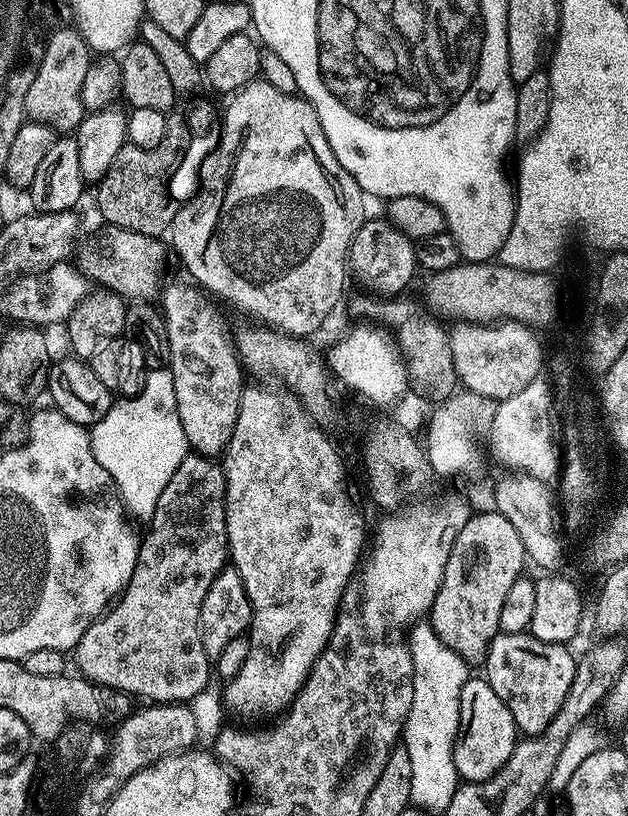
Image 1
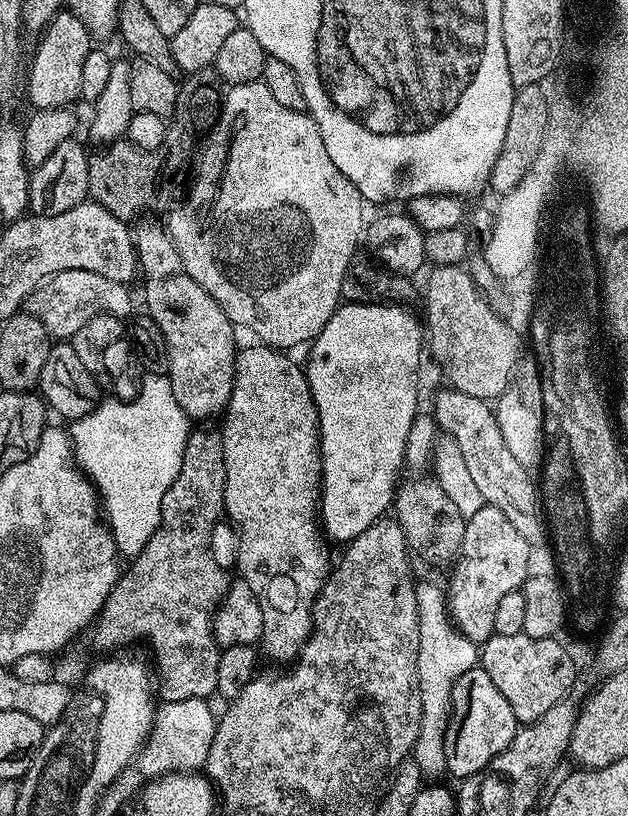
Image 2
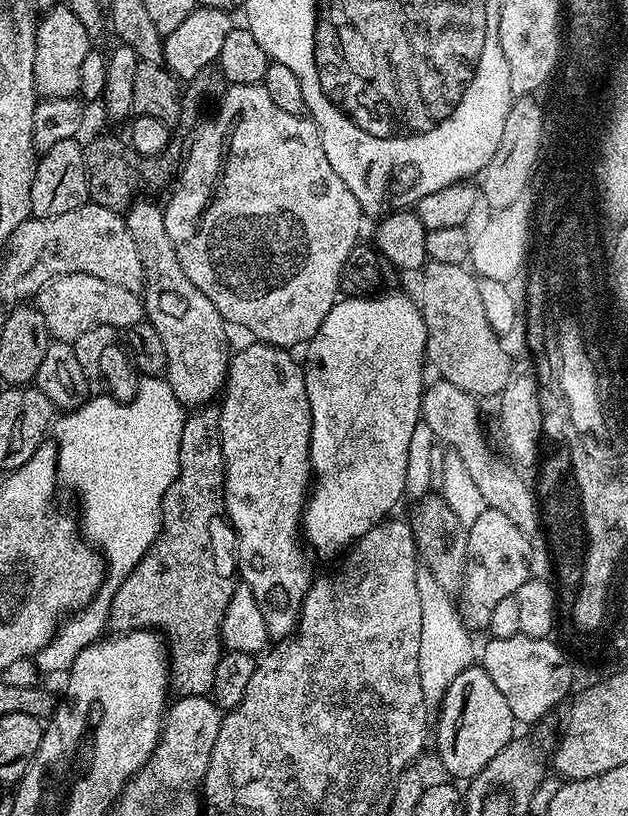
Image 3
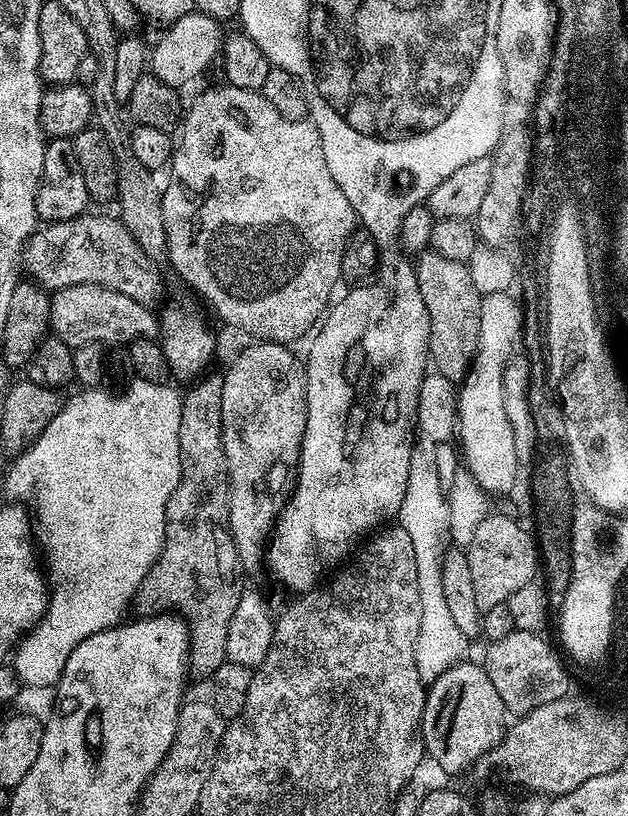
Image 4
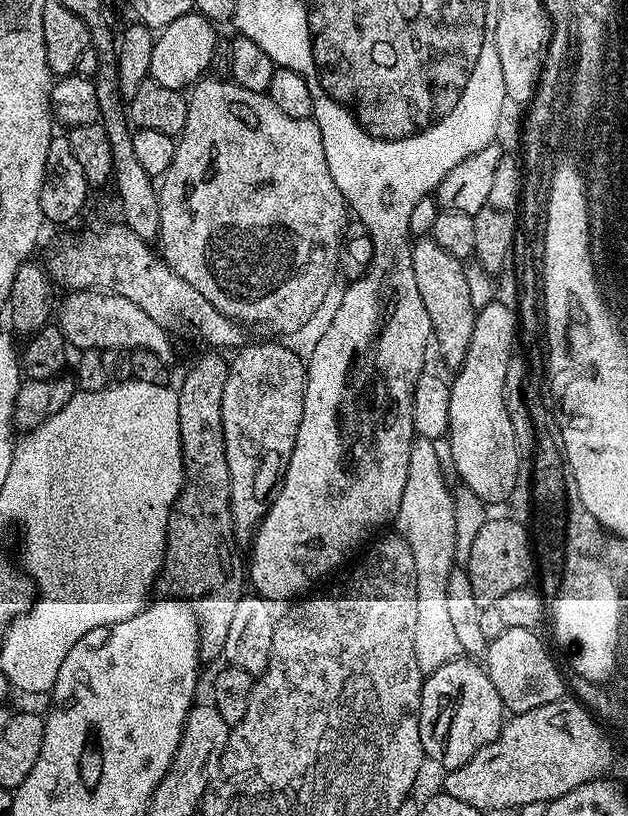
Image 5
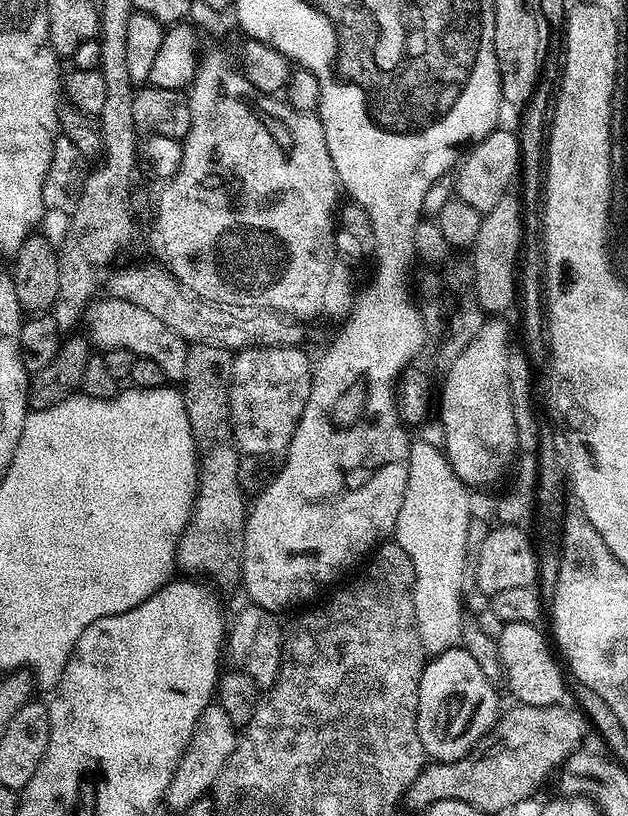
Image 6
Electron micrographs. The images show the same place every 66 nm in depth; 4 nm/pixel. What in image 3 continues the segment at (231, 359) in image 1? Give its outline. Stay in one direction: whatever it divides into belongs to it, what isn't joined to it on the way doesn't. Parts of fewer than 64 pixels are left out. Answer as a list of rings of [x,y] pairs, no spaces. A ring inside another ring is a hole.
[[[137,199],[126,213],[130,238],[134,238],[134,246],[138,246],[138,258],[142,258],[144,267],[144,315],[156,328],[165,347],[168,384],[185,409],[195,410],[211,405],[226,387],[230,359],[229,329],[214,302],[210,302],[210,298],[206,298],[206,294],[186,278],[186,270],[182,270],[182,262],[178,262],[174,242],[170,242],[170,234],[166,234],[163,207],[144,199]]]

